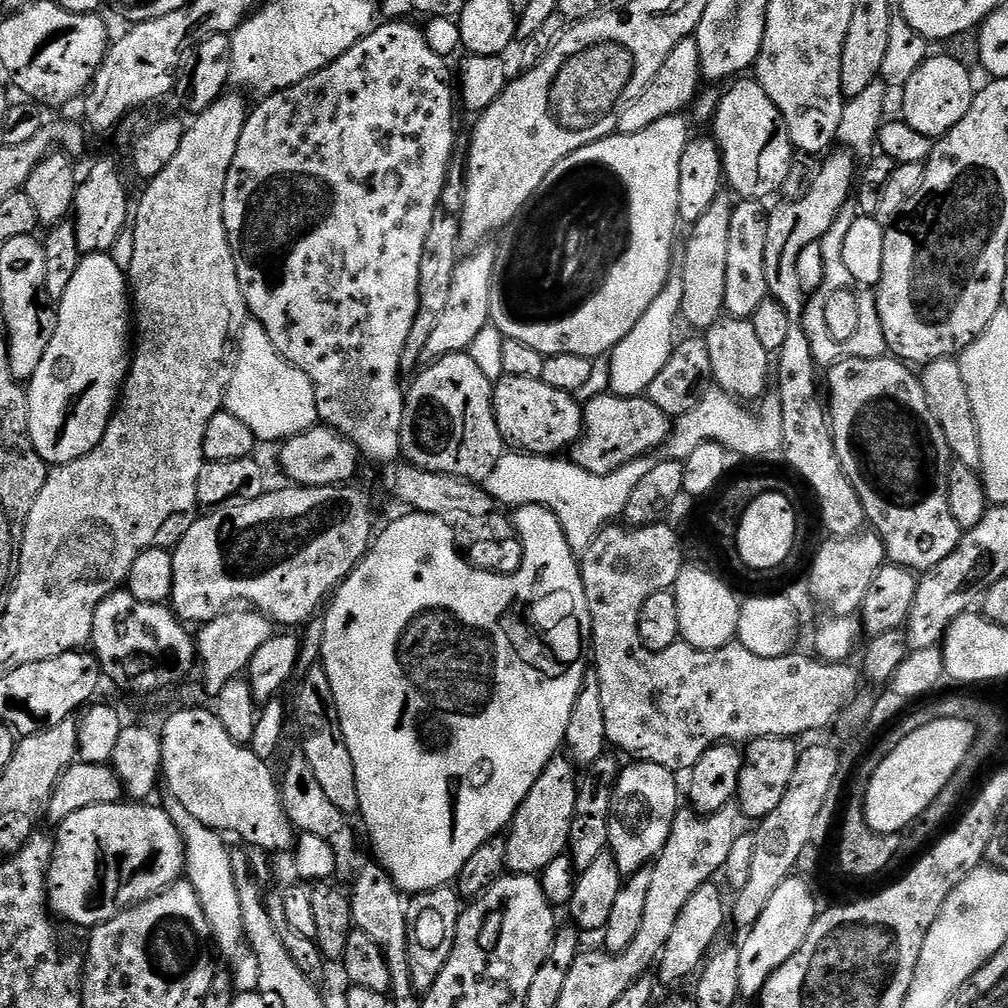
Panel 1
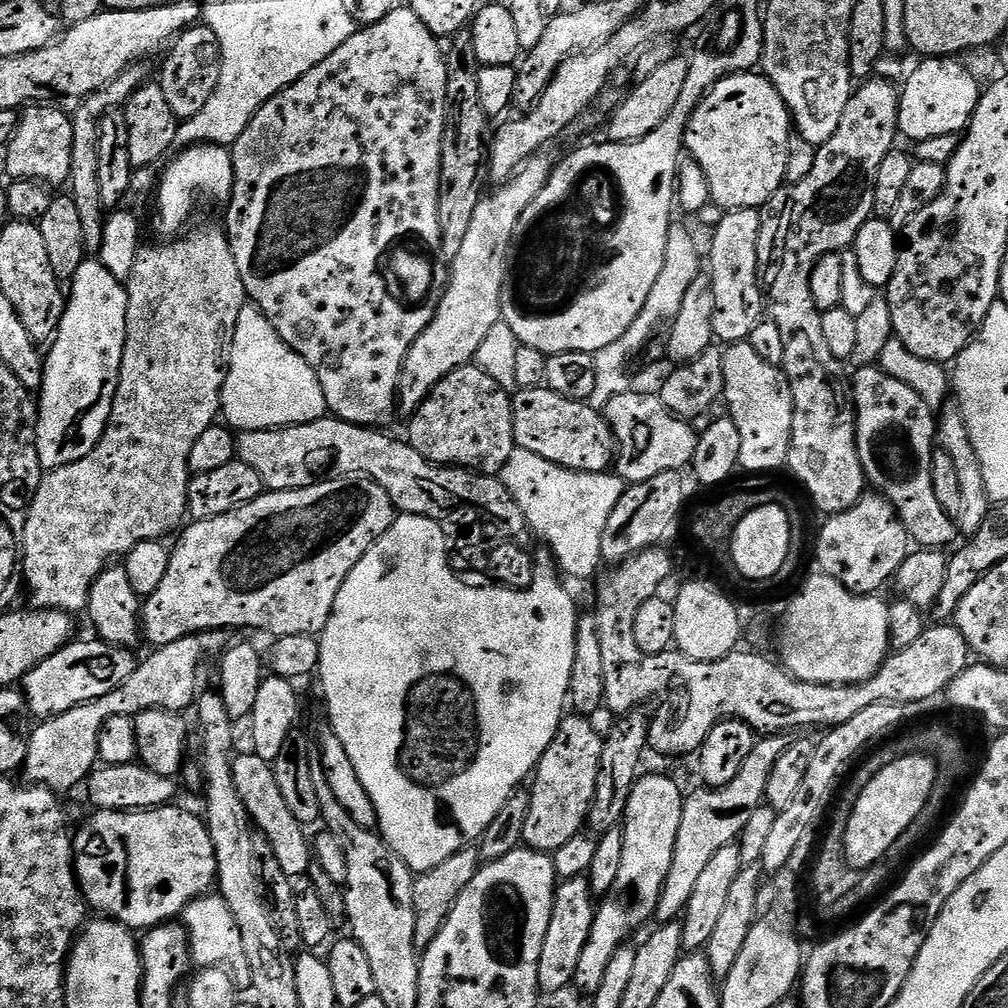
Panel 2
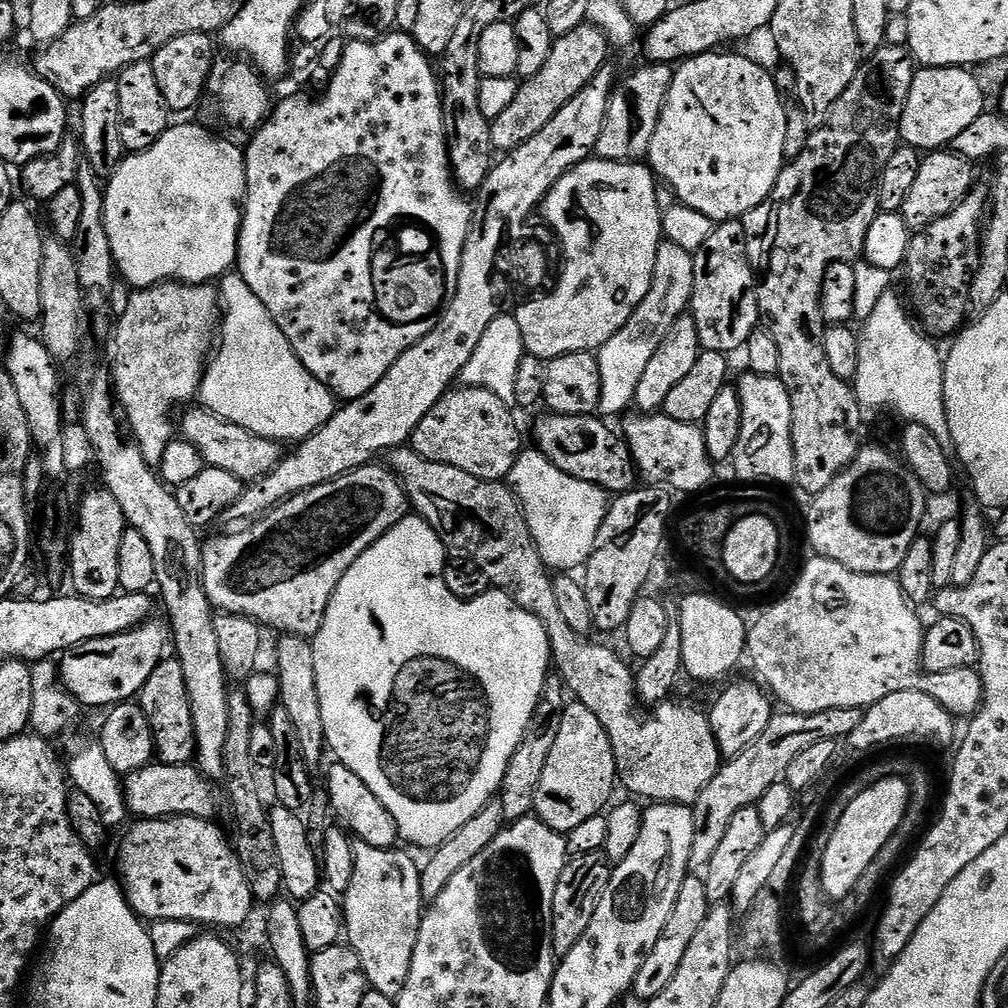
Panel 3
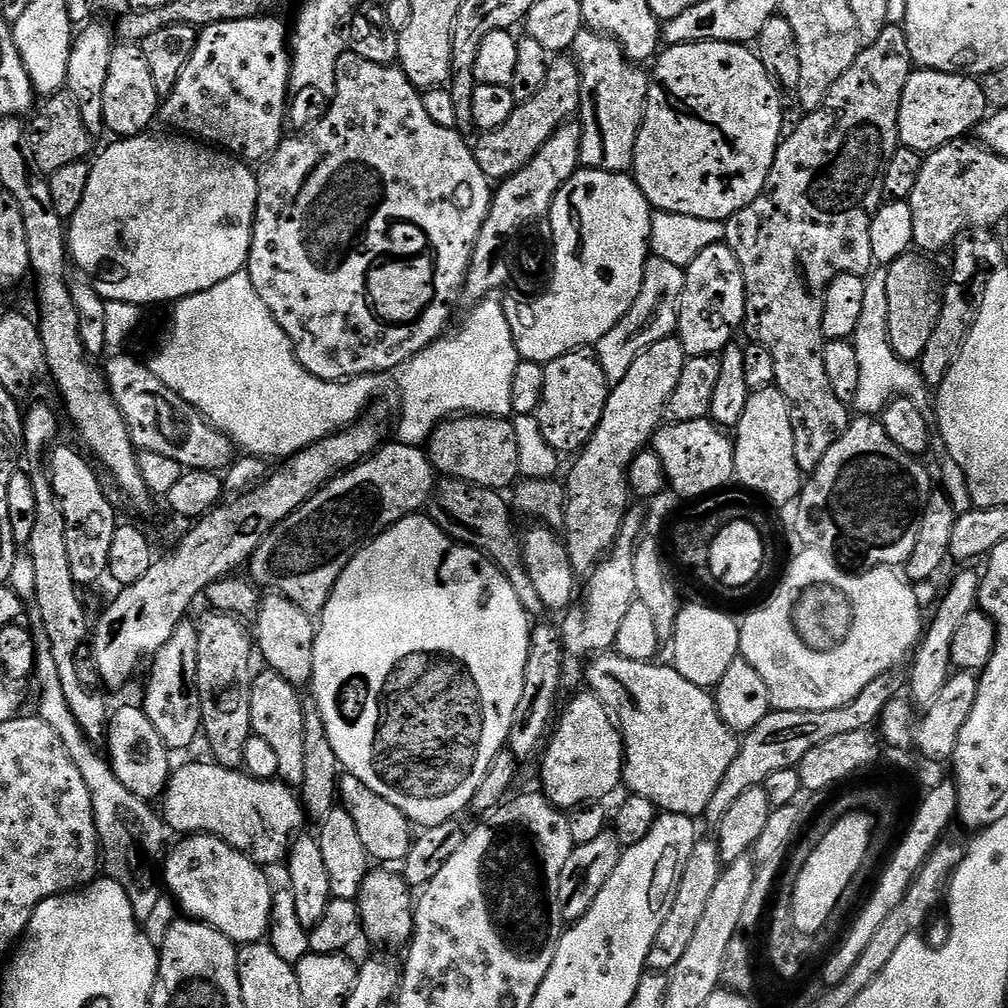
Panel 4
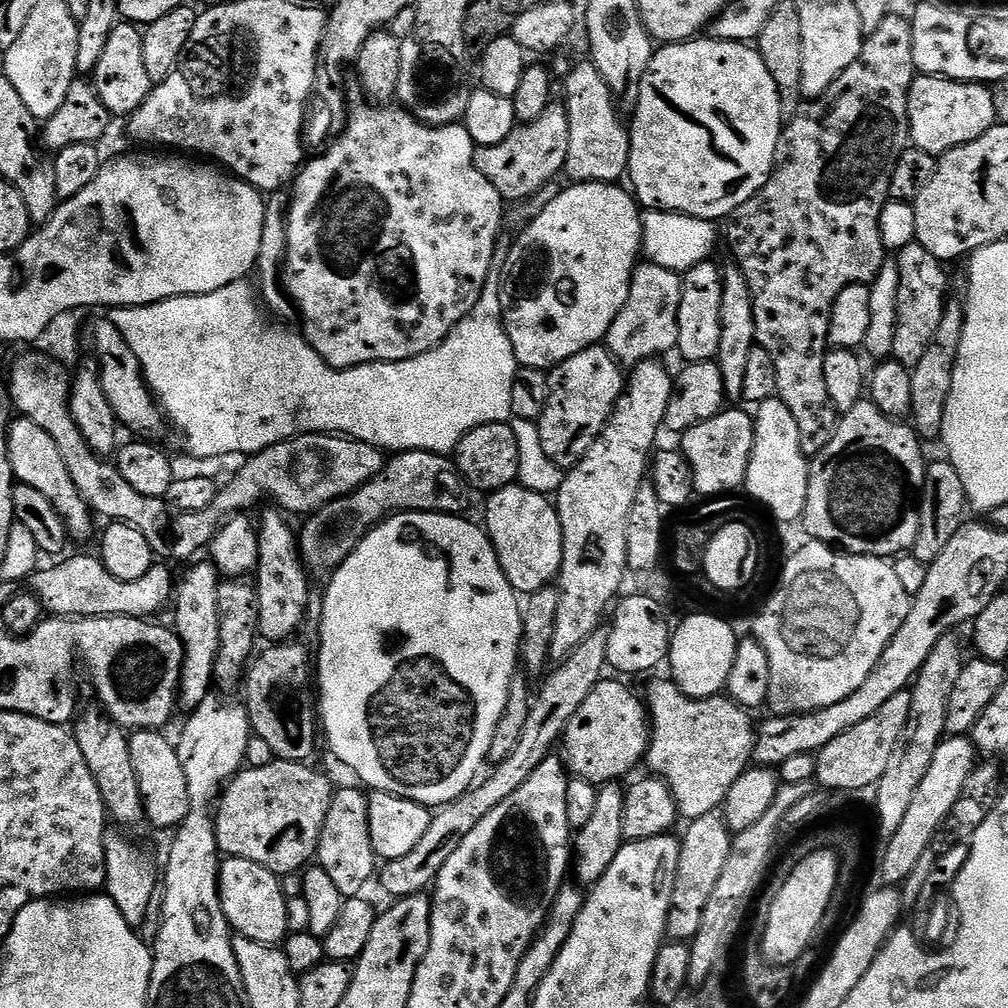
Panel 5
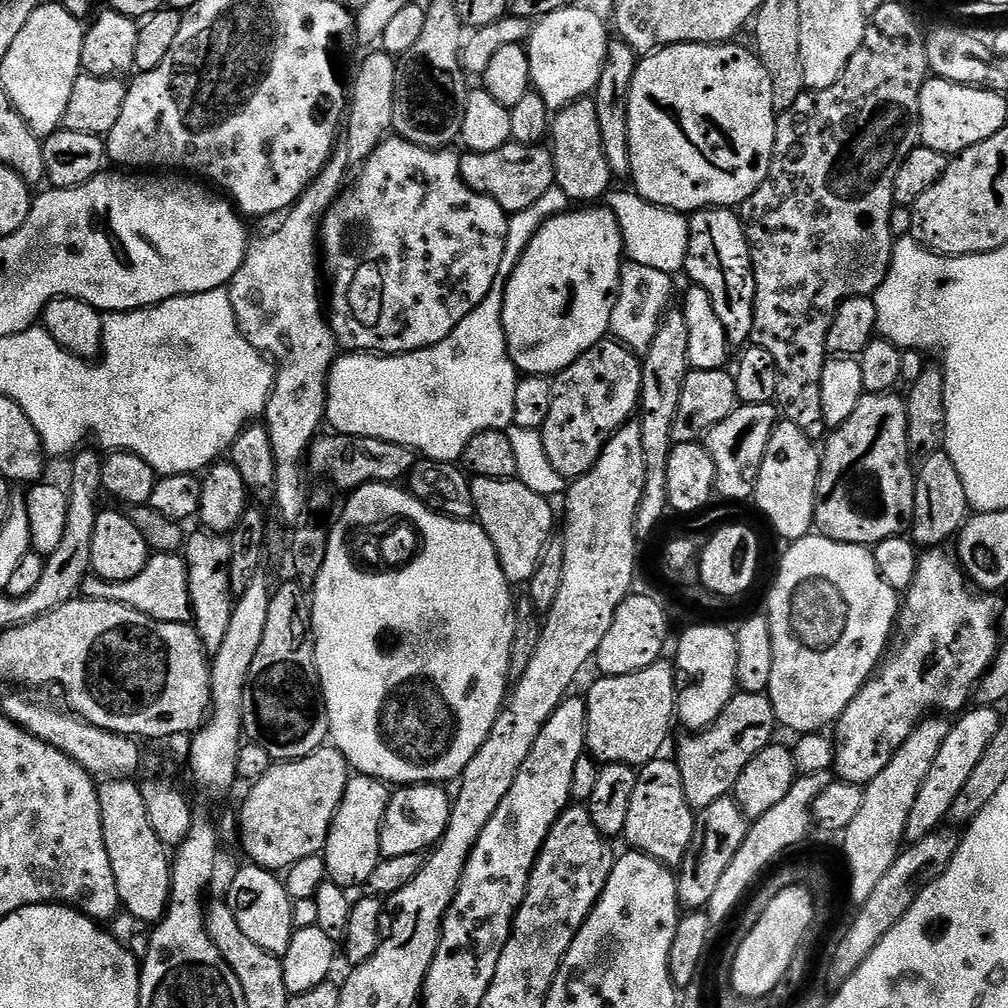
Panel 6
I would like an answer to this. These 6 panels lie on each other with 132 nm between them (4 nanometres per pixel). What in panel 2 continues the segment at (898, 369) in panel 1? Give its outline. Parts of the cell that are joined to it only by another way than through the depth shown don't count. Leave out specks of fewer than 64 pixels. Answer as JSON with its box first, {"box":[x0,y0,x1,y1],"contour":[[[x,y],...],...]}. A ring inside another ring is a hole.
{"box":[850,366,957,550],"contour":[[[860,366],[850,376],[850,391],[856,404],[856,441],[858,458],[862,462],[865,481],[872,484],[879,495],[885,496],[894,506],[898,518],[913,541],[921,549],[944,550],[952,539],[957,539],[956,521],[942,510],[942,505],[934,495],[934,474],[932,473],[932,453],[937,447],[937,413],[927,405],[905,382],[891,377],[879,366]]]}

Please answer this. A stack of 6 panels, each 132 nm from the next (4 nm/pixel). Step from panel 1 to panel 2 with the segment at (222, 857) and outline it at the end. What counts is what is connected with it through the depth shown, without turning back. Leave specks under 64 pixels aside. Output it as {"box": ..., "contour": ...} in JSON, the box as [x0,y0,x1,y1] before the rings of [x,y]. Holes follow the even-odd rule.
{"box":[182,894,252,990],"contour":[[[205,894],[192,900],[183,910],[182,923],[188,931],[188,945],[192,963],[197,969],[218,968],[223,966],[230,973],[237,989],[248,990],[252,987],[250,962],[246,962],[246,949],[242,947],[242,933],[230,914],[230,906],[218,894]]]}

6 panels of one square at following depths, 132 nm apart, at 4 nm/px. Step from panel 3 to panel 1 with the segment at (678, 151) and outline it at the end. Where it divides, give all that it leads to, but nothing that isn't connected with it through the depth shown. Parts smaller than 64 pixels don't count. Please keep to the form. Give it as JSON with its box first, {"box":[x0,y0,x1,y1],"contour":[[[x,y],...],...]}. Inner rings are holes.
{"box":[710,78,794,201],"contour":[[[740,78],[733,84],[736,85],[725,96],[719,97],[716,114],[710,121],[723,160],[723,179],[737,197],[767,201],[768,196],[781,191],[790,172],[794,157],[792,139],[778,106],[770,102],[770,94],[762,90],[756,79]]]}

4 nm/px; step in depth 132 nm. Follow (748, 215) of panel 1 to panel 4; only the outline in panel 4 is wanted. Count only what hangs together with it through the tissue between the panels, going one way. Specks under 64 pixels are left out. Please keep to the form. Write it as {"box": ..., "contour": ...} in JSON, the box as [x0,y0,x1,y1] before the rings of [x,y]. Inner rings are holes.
{"box":[676,242,746,356],"contour":[[[726,242],[717,243],[707,246],[706,250],[702,250],[700,254],[686,267],[684,274],[684,289],[682,290],[682,298],[680,299],[680,317],[676,323],[676,332],[680,337],[682,346],[689,356],[715,356],[724,351],[729,344],[737,339],[736,331],[739,333],[744,327],[744,315],[746,314],[746,286],[744,285],[744,275],[742,274],[742,266],[738,262],[738,258],[734,254],[734,250]]]}

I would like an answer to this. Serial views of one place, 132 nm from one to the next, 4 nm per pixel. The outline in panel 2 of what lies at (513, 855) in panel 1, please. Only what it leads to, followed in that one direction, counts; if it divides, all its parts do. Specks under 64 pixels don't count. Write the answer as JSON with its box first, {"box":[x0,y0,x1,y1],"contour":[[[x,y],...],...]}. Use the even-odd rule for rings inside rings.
{"box":[524,714,604,854],"contour":[[[579,714],[565,715],[561,720],[550,746],[536,763],[536,770],[531,777],[530,810],[526,814],[526,830],[524,831],[524,844],[533,848],[535,852],[549,854],[558,850],[558,846],[566,846],[570,838],[581,835],[588,819],[588,811],[594,802],[594,786],[598,778],[598,762],[602,762],[602,746],[604,736],[602,732],[592,725],[589,717]]]}

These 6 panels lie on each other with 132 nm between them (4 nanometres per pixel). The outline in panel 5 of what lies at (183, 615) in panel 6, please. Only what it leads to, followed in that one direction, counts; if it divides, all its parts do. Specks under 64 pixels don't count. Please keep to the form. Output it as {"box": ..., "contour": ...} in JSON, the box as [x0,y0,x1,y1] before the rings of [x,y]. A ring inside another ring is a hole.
{"box":[30,555,174,620],"contour":[[[69,555],[67,558],[61,559],[59,562],[49,563],[52,564],[49,568],[41,567],[39,570],[33,572],[30,577],[30,591],[32,595],[39,598],[40,605],[44,607],[45,613],[52,616],[62,616],[78,620],[82,618],[98,618],[99,616],[138,616],[141,618],[152,618],[155,617],[155,612],[167,600],[169,603],[173,599],[174,576],[172,580],[171,574],[164,569],[167,567],[163,563],[153,563],[152,569],[142,578],[134,578],[134,582],[122,582],[118,578],[114,578],[114,574],[110,574],[110,570],[106,570],[106,566],[100,561],[99,555],[71,556]]]}

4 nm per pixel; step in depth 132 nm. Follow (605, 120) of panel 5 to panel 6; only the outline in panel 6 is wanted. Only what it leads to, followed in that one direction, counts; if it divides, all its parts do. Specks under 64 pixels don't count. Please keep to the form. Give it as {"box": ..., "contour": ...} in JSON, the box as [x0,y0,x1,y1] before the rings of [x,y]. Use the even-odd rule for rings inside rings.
{"box":[550,99,614,206],"contour":[[[595,99],[576,100],[551,117],[550,151],[554,158],[555,185],[562,188],[571,202],[580,206],[591,205],[604,198],[613,187],[614,177],[610,162],[606,162],[606,150],[602,150],[602,133],[598,126],[598,106]]]}

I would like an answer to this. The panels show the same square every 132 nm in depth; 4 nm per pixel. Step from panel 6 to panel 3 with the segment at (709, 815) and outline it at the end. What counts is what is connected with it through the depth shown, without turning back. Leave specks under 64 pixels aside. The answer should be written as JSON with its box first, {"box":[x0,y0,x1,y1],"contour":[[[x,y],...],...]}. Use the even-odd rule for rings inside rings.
{"box":[630,874,710,1002],"contour":[[[689,874],[678,890],[678,902],[674,902],[674,910],[670,910],[670,918],[666,922],[666,930],[662,930],[662,938],[654,942],[638,974],[634,974],[634,982],[630,989],[631,995],[636,995],[641,1002],[647,1002],[658,998],[658,994],[666,990],[666,986],[674,978],[678,965],[686,954],[686,949],[690,947],[690,942],[695,938],[698,929],[702,927],[702,921],[706,919],[709,907],[710,902],[706,898],[703,875]]]}

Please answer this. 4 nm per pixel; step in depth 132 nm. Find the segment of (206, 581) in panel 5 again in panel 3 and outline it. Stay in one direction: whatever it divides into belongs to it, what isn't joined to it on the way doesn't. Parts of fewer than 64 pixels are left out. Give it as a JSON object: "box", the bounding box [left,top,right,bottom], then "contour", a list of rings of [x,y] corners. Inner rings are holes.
{"box":[138,660,196,764],"contour":[[[161,660],[154,674],[146,678],[146,686],[139,694],[138,703],[150,722],[156,747],[155,759],[162,764],[192,764],[196,755],[194,714],[190,712],[190,694],[186,690],[186,677],[179,660]]]}

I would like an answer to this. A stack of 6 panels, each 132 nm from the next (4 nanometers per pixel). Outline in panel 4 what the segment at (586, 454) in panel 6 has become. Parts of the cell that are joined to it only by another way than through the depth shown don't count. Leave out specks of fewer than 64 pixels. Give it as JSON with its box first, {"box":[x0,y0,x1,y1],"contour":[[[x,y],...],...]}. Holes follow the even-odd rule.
{"box":[534,350,610,453],"contour":[[[588,350],[567,352],[562,358],[554,358],[544,365],[544,373],[546,390],[542,390],[542,402],[534,414],[542,426],[542,434],[555,452],[579,453],[594,430],[598,430],[598,422],[602,422],[610,391],[606,374],[600,361]]]}

